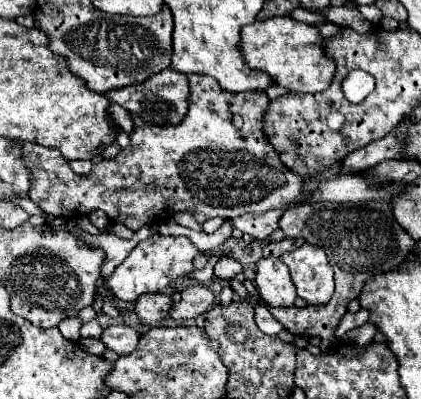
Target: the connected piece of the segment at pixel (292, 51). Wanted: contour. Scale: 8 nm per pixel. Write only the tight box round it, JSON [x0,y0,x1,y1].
[242,16,336,92]

